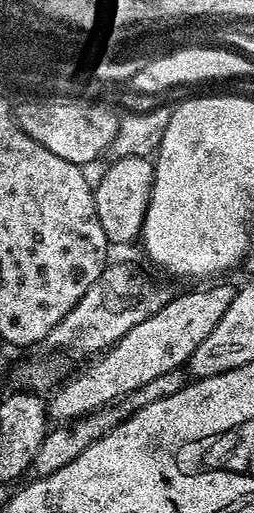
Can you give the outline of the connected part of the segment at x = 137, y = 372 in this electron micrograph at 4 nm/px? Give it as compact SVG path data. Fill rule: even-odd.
M223 282L212 283L215 284L212 288L195 286L192 287L195 288L192 292L183 292L180 296L179 293L172 295L169 303L161 306L161 310L157 310L157 314L145 318L145 322L137 322L137 326L133 326L133 330L129 330L129 334L122 336L106 352L98 353L91 360L92 364L85 365L76 376L68 375L50 393L50 419L57 420L55 422L72 422L81 419L99 408L122 401L123 397L152 381L153 378L160 377L161 374L166 374L174 368L184 367L190 361L193 350L197 350L197 346L201 346L201 342L205 342L205 338L209 338L209 334L213 334L213 326L217 326L217 322L221 322L225 310L229 310L229 302L233 302L237 291L236 285L219 283Z

